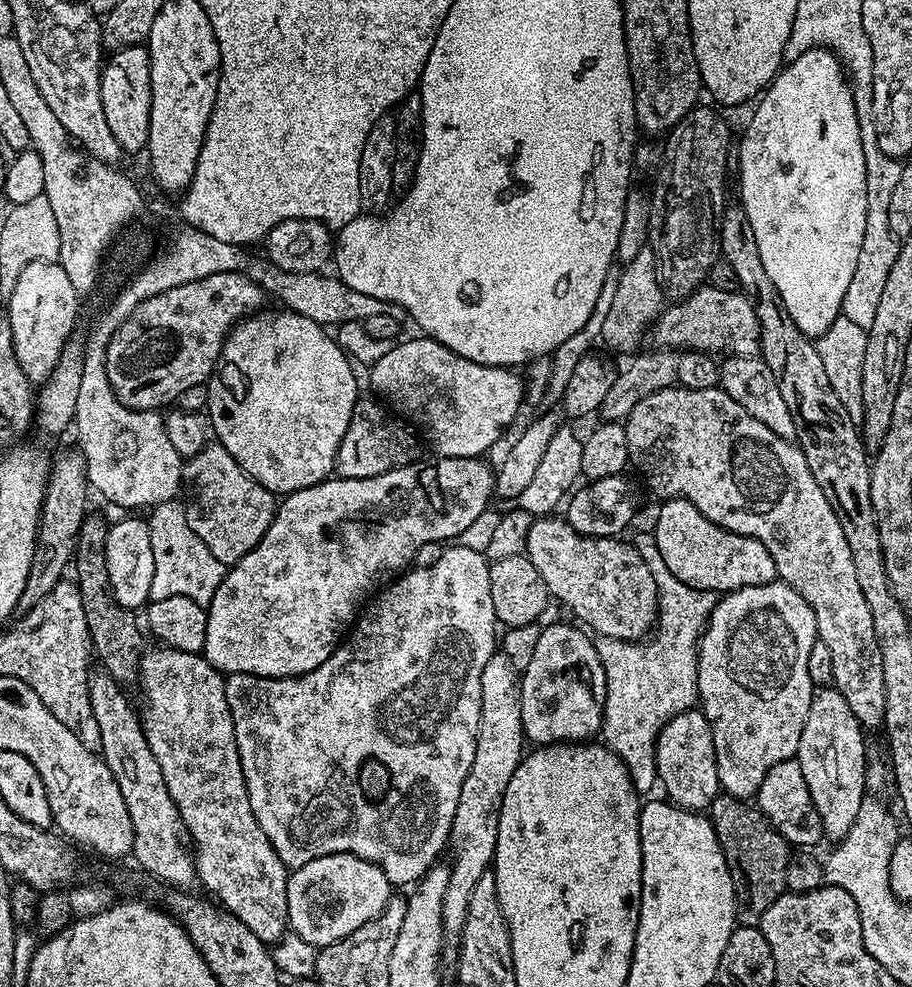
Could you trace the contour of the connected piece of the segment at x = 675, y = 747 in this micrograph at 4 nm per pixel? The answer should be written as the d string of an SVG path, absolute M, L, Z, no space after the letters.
M703 711L683 712L666 722L666 726L656 740L656 774L662 788L664 784L665 793L663 792L663 795L677 808L704 810L711 805L714 797L721 795L722 789L718 778L712 721L704 717Z

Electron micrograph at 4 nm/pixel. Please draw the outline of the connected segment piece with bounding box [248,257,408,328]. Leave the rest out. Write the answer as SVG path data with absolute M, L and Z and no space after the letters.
M254 258L250 262L248 275L252 282L256 283L265 293L280 300L291 313L300 314L321 324L325 328L332 327L332 324L344 324L346 322L363 322L376 316L385 314L393 317L400 325L407 323L407 313L397 303L382 302L376 296L360 294L358 291L350 290L336 276L324 276L323 273L307 272L306 274L294 274L286 272L281 268L269 266L265 259Z

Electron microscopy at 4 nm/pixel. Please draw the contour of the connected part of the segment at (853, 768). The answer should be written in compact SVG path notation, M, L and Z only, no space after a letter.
M822 688L813 695L796 759L809 788L812 805L821 816L825 837L834 839L834 842L846 836L866 799L864 790L868 787L868 781L865 778L865 762L868 746L864 744L863 735L864 730L839 691Z

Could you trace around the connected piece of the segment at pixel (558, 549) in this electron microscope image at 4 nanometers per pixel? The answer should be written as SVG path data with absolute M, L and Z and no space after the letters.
M551 514L533 519L525 540L524 552L534 570L542 574L542 582L546 582L549 597L556 599L557 596L577 616L575 619L585 629L591 630L597 637L643 640L653 631L656 623L658 589L638 550L631 542L623 544L622 541L623 539L611 536L583 536L568 525L567 519Z

